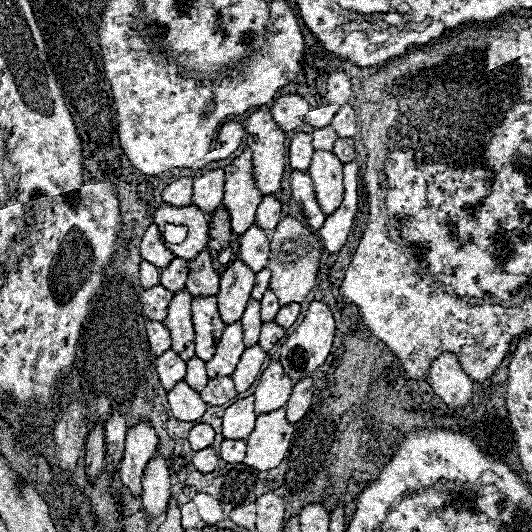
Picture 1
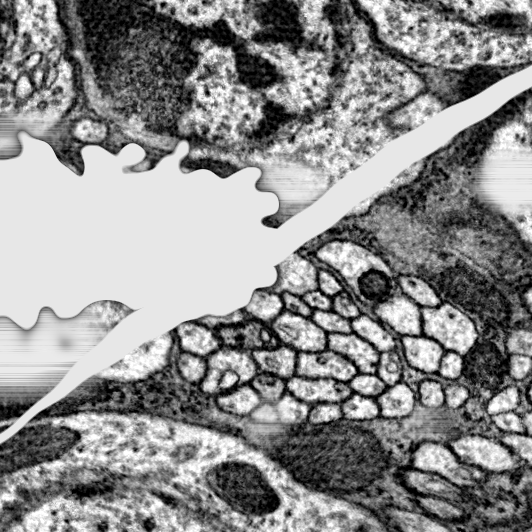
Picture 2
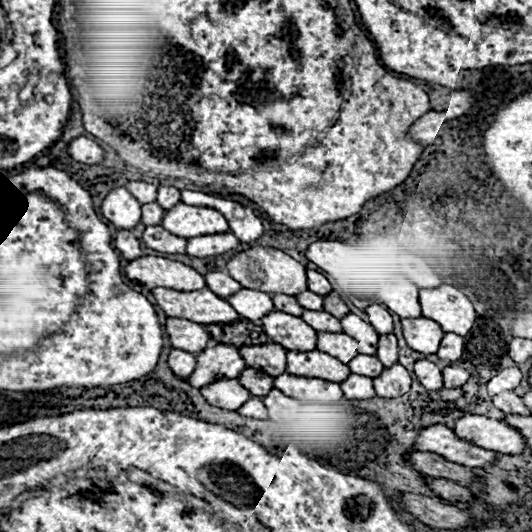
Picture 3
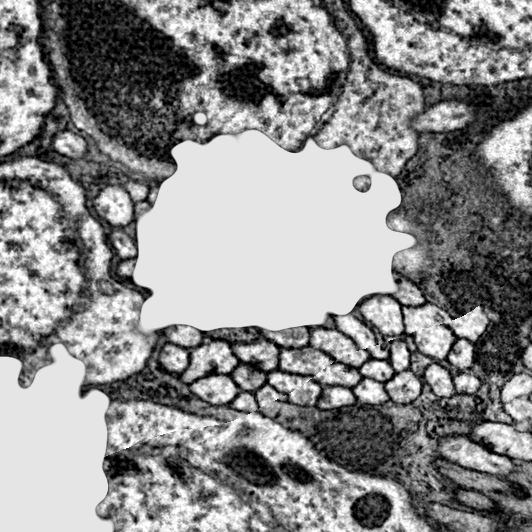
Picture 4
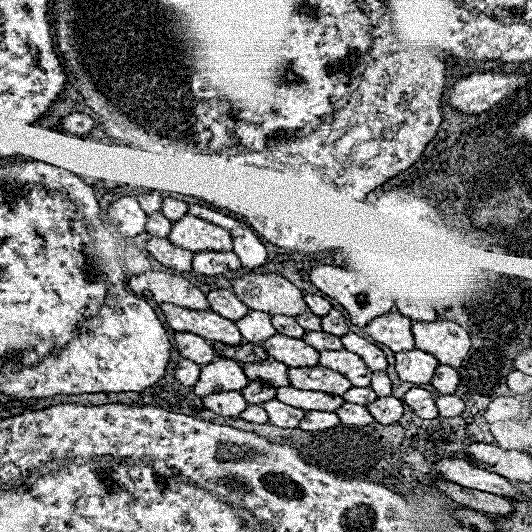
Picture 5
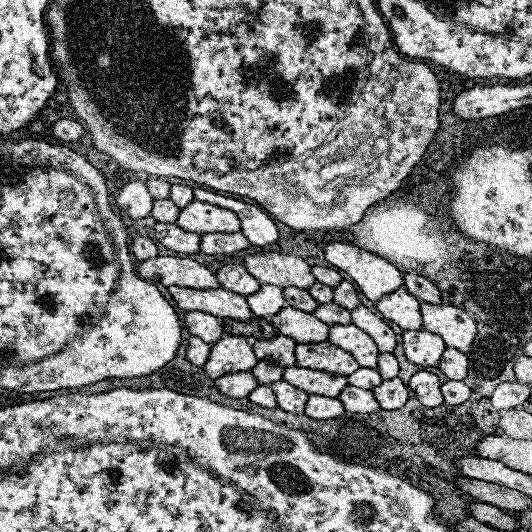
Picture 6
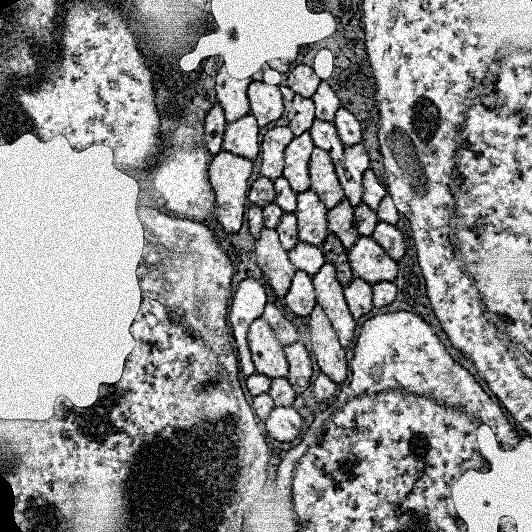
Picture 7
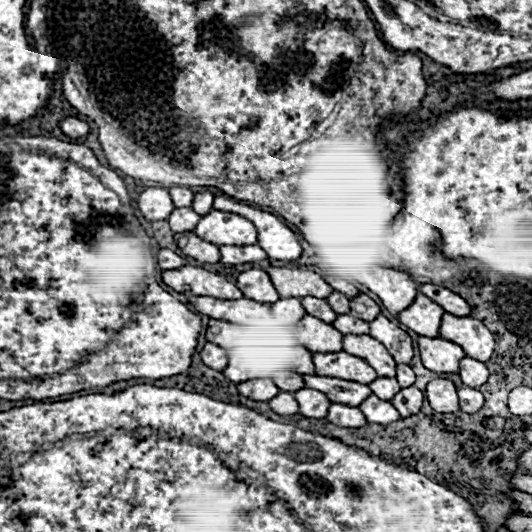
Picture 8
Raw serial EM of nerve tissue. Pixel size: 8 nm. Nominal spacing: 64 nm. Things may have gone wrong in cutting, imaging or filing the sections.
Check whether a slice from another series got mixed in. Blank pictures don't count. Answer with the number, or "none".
none

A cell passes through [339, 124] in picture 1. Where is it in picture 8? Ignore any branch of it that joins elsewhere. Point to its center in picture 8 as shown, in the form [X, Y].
[184, 198]

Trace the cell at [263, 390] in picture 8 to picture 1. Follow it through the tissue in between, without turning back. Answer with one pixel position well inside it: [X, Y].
[153, 248]

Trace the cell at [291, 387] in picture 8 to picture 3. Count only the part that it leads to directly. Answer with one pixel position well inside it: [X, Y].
[260, 385]

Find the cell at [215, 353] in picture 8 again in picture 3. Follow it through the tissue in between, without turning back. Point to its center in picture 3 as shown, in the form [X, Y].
[183, 364]

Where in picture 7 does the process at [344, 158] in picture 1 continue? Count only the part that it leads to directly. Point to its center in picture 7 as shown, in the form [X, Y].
[257, 384]

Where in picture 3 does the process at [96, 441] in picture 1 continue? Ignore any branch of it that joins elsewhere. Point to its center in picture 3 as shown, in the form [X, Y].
[448, 491]

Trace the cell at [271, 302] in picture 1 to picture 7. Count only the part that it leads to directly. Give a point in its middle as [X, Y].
[271, 213]

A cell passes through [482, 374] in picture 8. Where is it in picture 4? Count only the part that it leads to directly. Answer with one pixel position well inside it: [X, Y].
[462, 355]

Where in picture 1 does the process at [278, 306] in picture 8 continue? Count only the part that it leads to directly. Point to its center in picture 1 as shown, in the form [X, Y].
[254, 245]

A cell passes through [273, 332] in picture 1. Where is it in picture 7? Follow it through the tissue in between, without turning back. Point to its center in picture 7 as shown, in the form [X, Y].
[262, 192]

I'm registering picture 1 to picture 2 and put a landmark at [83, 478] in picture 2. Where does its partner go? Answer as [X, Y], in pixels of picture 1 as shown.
[9, 130]

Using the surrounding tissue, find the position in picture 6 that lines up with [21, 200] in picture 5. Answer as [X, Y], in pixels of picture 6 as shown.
[25, 184]

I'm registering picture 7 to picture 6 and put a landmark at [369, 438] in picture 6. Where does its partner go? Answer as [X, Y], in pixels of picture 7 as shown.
[351, 76]

